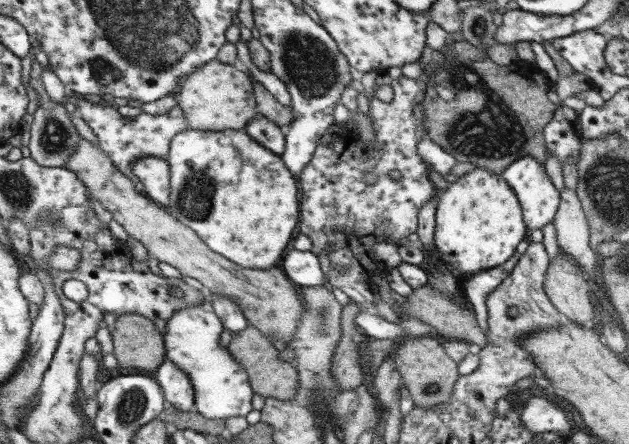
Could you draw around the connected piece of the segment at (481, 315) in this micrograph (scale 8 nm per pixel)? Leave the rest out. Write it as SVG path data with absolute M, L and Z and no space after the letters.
M519 255L514 256L508 262L505 262L505 265L488 271L482 271L462 281L464 296L471 310L477 312L478 322L485 331L485 334L487 334L487 328L490 326L488 324L489 310L486 305L489 295L494 293L496 289L509 279L519 260Z

